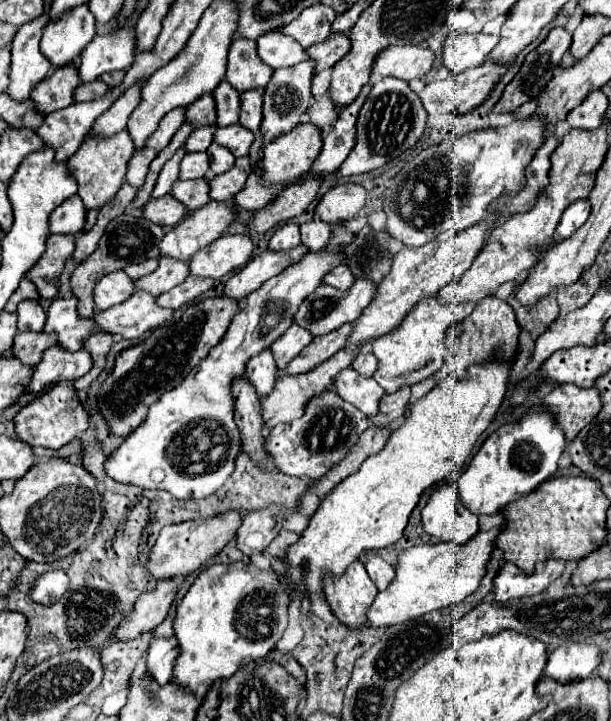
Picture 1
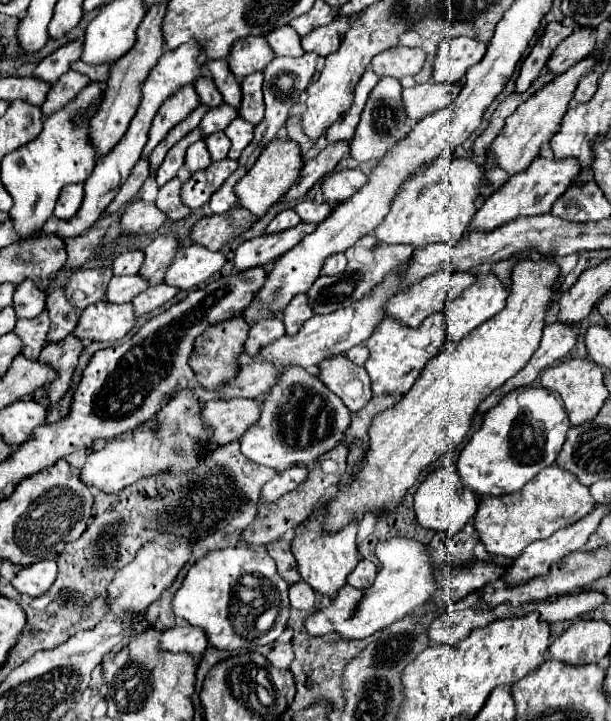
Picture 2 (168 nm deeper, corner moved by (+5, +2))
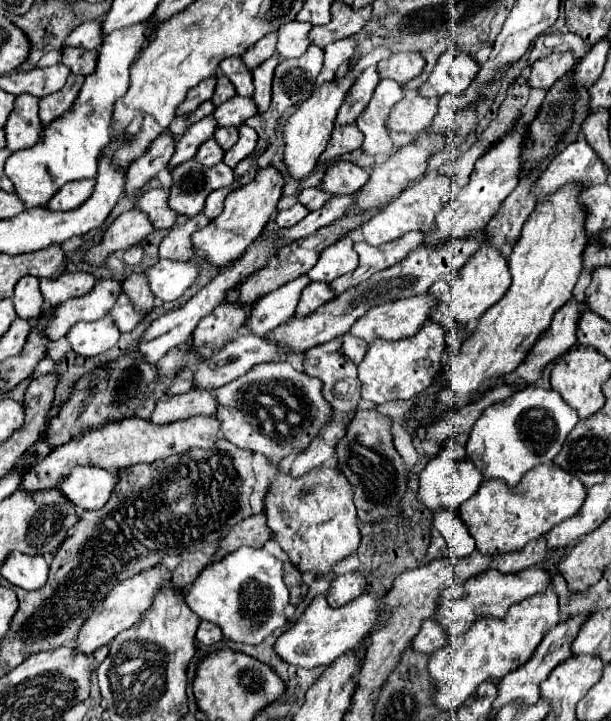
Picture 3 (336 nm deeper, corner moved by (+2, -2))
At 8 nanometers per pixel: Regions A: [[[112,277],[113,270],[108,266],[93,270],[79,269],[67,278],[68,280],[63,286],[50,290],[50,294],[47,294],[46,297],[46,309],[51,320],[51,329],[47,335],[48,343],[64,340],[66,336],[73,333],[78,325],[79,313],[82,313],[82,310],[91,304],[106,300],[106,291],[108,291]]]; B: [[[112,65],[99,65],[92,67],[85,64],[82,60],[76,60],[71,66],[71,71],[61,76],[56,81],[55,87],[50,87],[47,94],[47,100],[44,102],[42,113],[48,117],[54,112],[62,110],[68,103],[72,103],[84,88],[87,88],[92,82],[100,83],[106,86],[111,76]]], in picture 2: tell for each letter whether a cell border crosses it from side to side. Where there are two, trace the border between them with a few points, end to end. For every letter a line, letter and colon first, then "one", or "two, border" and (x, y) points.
A: two, border (63, 285), (67, 299), (79, 312)
B: two, border (71, 69), (73, 68), (87, 75), (92, 81)

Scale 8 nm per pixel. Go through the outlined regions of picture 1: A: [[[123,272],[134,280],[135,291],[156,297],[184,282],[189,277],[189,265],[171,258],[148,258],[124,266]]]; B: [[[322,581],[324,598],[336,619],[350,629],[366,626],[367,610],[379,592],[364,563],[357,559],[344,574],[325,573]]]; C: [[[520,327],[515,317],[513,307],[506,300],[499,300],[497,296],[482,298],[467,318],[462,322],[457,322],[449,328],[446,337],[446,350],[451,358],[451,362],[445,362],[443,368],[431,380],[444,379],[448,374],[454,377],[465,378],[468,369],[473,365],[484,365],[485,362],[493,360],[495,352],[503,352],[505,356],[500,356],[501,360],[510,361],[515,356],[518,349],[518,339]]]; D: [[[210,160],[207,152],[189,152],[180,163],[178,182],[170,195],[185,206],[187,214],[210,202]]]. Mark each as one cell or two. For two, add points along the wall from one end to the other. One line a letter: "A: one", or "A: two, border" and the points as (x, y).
A: two, border (158, 258), (158, 266), (153, 271), (145, 276), (138, 277), (134, 281)
B: one
C: one
D: two, border (207, 178), (193, 178), (179, 179)

